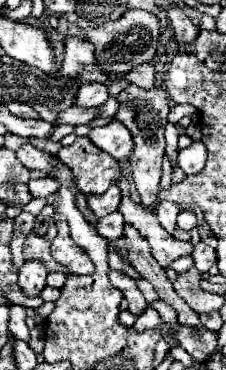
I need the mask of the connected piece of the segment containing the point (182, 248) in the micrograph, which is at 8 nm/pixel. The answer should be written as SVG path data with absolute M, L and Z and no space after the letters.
M120 177L116 183L122 189L122 203L120 203L118 211L124 215L124 219L128 223L132 223L140 231L142 237L148 239L148 243L152 247L152 255L160 263L162 269L168 269L172 265L172 261L176 261L180 257L192 255L190 241L174 239L170 233L166 233L166 229L158 223L156 217L148 215L148 211L142 205L136 205L130 201L130 185L124 177Z

